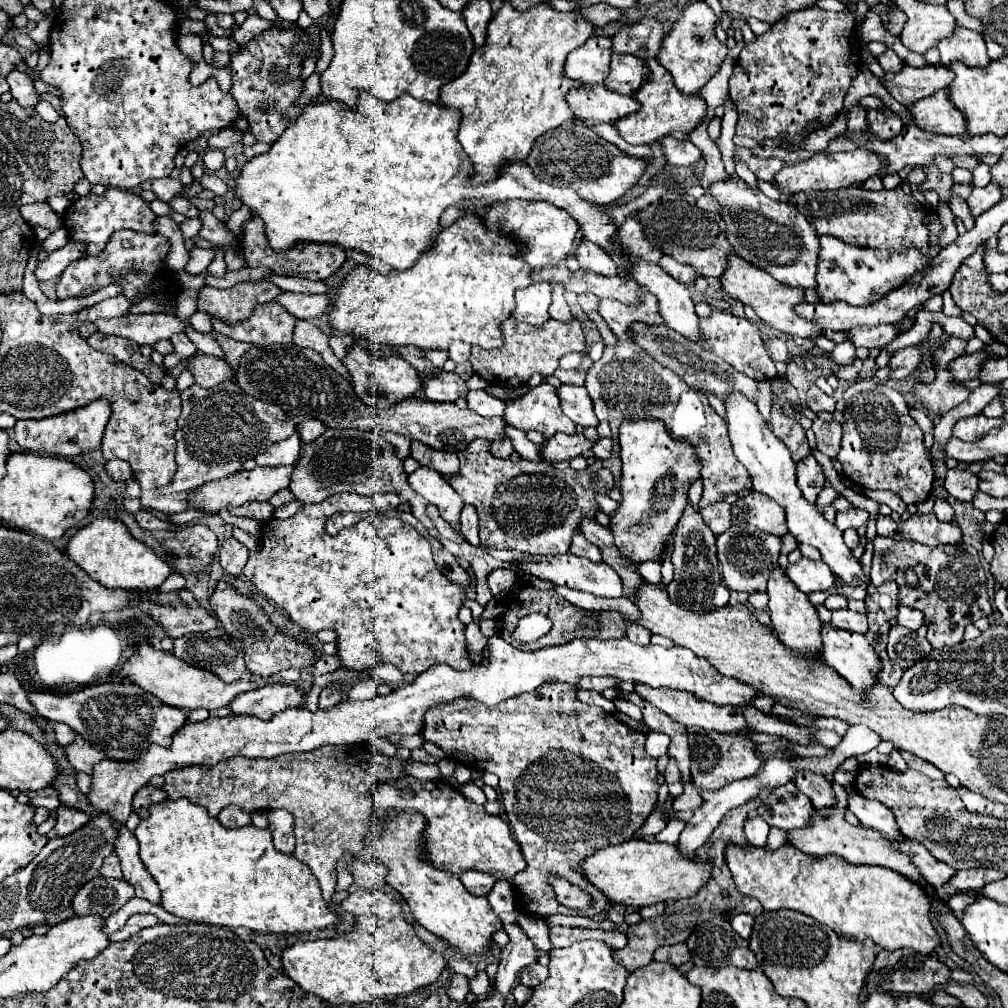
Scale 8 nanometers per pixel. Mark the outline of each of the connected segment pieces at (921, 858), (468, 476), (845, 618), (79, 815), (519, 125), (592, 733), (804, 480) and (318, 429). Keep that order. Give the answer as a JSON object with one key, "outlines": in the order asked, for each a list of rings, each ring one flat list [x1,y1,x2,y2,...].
{"outlines":[[[920,845,920,853,910,853,910,859,920,869,920,873,926,879,926,883,930,883,932,887,940,887,940,885,948,883,954,877,954,873,956,873,956,869,952,865,934,859,928,853,928,849,922,847,922,845]],[[472,441,462,453,458,453,460,459,460,473,454,477,448,477,448,483,456,489,456,493,464,499,464,503,476,507,480,517,480,543,486,547,496,549,516,549,526,553,544,553,544,555,558,555,568,553,570,549,570,537,574,535,574,529,578,529,578,523,582,517,594,517,596,513,596,499,594,493,606,493,606,489,614,487,612,473,608,469,600,469,600,475,592,473,590,469,574,471,574,469,556,469,550,463,536,463,520,459,512,463,510,459,496,459,490,455,490,443,488,441]],[[836,609,836,611,832,611,832,625,838,627,838,629,862,633,862,635,868,631,866,615,854,613,854,611,850,611,850,609]],[[58,807,56,809,56,821,58,821,54,827,56,837,66,837,66,835,78,831,80,827,84,827,90,821,90,815,84,811,68,809,68,807]],[[502,3,498,15,488,23,486,43,474,49,466,71,440,89,442,107,458,109,462,115,456,137,472,161,472,183,494,181,506,165,526,159,526,153,530,153,530,145,534,145,536,137,574,119,574,113,566,105,564,97,570,89,578,87,578,81,562,77,562,61,566,61,566,55,592,35,594,27,586,25,582,17,574,17,574,11,558,13,550,5,538,3,524,13,518,13,508,3]],[[556,681,554,685,542,685,536,691,520,693,492,707,482,705,480,701,452,701,450,705,430,709,420,733,424,741,436,743,450,759,498,775,508,823,514,829,514,837,528,863,526,869,514,877,518,887,518,907,530,915,576,914,556,899,556,893,548,883,554,875,560,875,570,883,576,881,582,891,590,891,592,905,582,911,582,915,592,917,606,913,610,909,606,897,592,889,592,885,580,877,580,873,572,871,572,867,590,857,596,849,632,839,658,801,658,767,656,759,644,749,646,735,620,723,616,715,606,713,602,707,580,703,576,691,574,685]],[[806,457,806,459,798,461,796,473,798,473,798,485,800,485,802,495,806,497,806,501,814,503,818,493,824,489,824,481,826,481,822,467,818,465,818,461,814,457]],[[308,419,308,421,302,421,298,425,298,433,300,433,304,443,310,443,310,441,318,439,324,431,326,431,326,425,322,421,318,421,318,419]]]}

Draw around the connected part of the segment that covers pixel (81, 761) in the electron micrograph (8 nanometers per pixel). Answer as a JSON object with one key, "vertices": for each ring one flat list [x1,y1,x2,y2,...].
{"vertices":[[74,737,74,741,66,747,66,759,70,761,70,765,76,771,84,771,90,775,90,769,94,763,106,759,106,755,102,751,96,751,90,743,82,741,82,737]]}

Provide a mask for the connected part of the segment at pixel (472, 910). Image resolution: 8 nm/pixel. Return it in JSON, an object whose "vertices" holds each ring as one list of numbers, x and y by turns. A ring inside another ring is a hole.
{"vertices":[[398,813,396,817,390,817,386,825,388,827,382,839,376,841,376,849,384,865,390,869,388,885,404,897,414,919,424,929,442,937,466,955,486,953,492,945,492,933,498,931,502,923,490,909,486,897,470,895,458,877,450,877,450,873,434,869,422,859,422,829,426,827,424,817,420,813]]}

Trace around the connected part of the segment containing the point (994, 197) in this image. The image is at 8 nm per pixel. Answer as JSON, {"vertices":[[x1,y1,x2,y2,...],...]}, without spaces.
{"vertices":[[990,183,990,185,982,187,982,189,974,187,972,195,966,199,966,203,968,203,970,215,976,219,980,213,994,207,1000,199,1002,199,1002,189,998,189,998,185,994,185,994,183]]}

